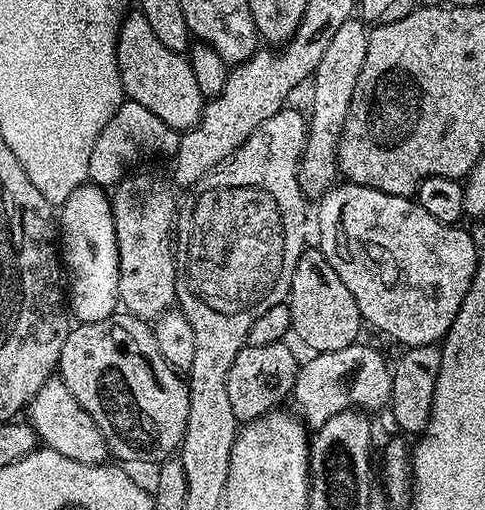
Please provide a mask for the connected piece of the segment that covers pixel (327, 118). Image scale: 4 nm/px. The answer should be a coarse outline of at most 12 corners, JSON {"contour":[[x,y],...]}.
{"contour":[[361,20],[340,23],[312,78],[298,186],[322,198],[368,55]]}

